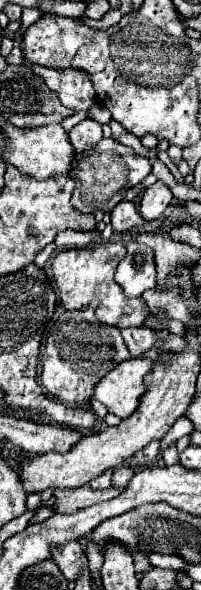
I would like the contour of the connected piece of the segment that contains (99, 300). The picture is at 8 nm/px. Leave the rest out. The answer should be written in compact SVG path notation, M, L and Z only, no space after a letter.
M91 243L81 249L67 249L59 251L53 257L51 271L59 289L59 299L67 311L83 311L87 307L95 307L95 315L99 321L107 325L115 325L119 329L123 327L139 327L143 319L147 317L145 305L141 299L129 299L125 297L121 285L115 283L115 267L119 259L125 257L125 245L123 243Z

